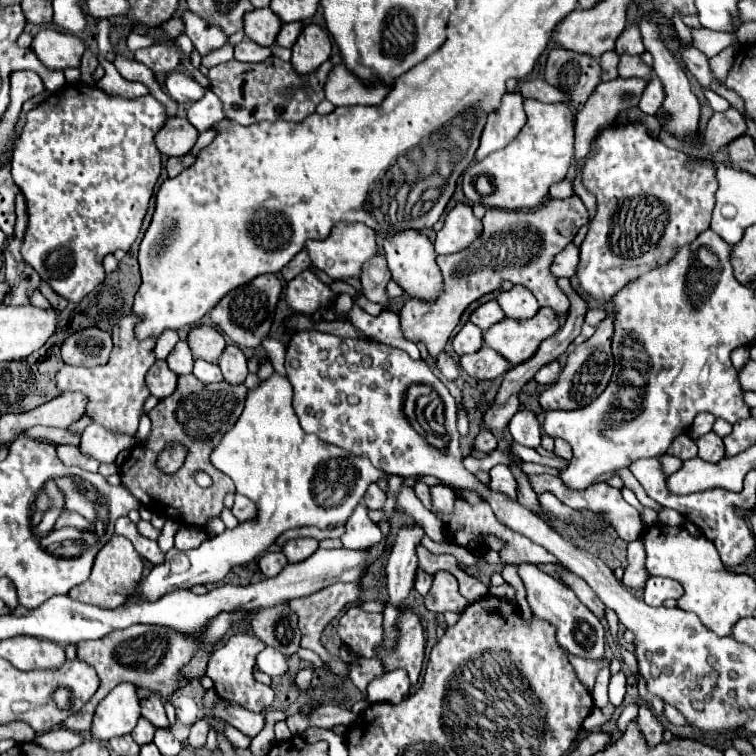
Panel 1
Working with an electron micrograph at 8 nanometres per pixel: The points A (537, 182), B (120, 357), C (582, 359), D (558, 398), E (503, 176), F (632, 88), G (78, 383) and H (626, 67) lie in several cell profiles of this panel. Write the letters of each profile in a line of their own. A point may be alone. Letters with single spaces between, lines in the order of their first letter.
A E
B G
C D
F
H

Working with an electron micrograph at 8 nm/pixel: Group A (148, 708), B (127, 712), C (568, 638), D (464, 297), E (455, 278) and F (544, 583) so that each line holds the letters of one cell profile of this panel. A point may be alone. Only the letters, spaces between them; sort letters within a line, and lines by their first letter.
A
B
C F
D E

